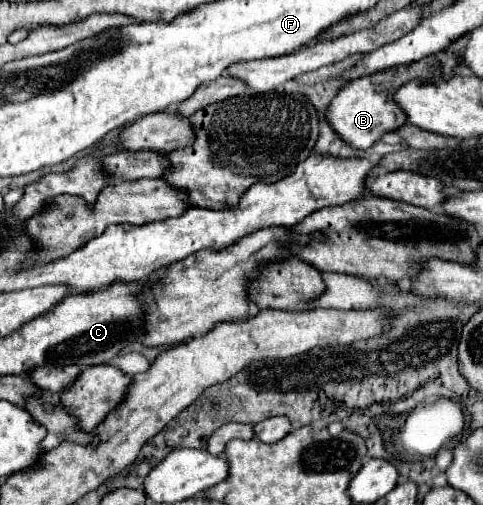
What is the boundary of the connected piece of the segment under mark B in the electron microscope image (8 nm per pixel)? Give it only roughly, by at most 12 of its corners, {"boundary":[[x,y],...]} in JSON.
{"boundary":[[449,49],[349,81],[327,107],[341,141],[369,149],[407,123],[393,91],[409,79],[451,77]]}

